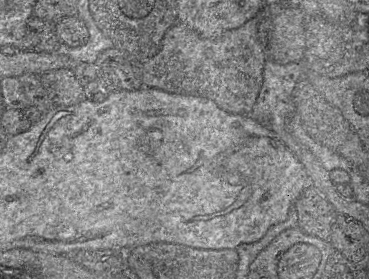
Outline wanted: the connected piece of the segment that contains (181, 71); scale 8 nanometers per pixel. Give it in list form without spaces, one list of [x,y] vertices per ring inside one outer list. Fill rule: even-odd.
[[[255,17],[215,39],[203,39],[176,22],[164,35],[158,53],[140,65],[144,87],[207,98],[230,114],[251,114],[263,84],[267,60],[266,47],[258,38],[258,26],[259,17]]]

